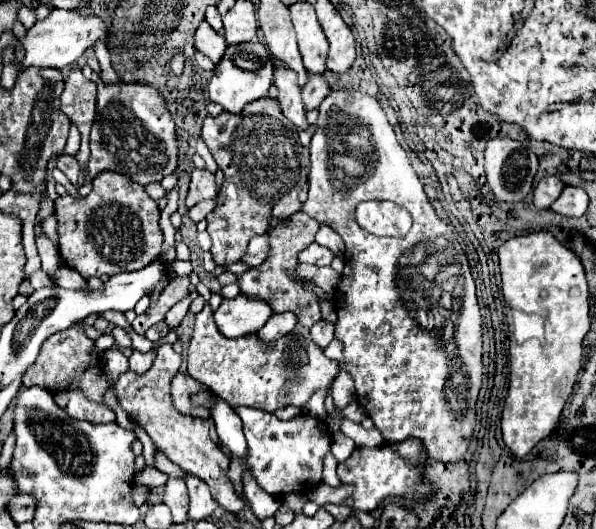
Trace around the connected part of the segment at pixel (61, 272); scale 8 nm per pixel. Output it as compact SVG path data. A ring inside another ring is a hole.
M66 266L56 268L56 272L52 274L52 284L62 286L62 288L72 288L72 290L86 288L86 280L80 274L76 274L72 268L66 268Z

